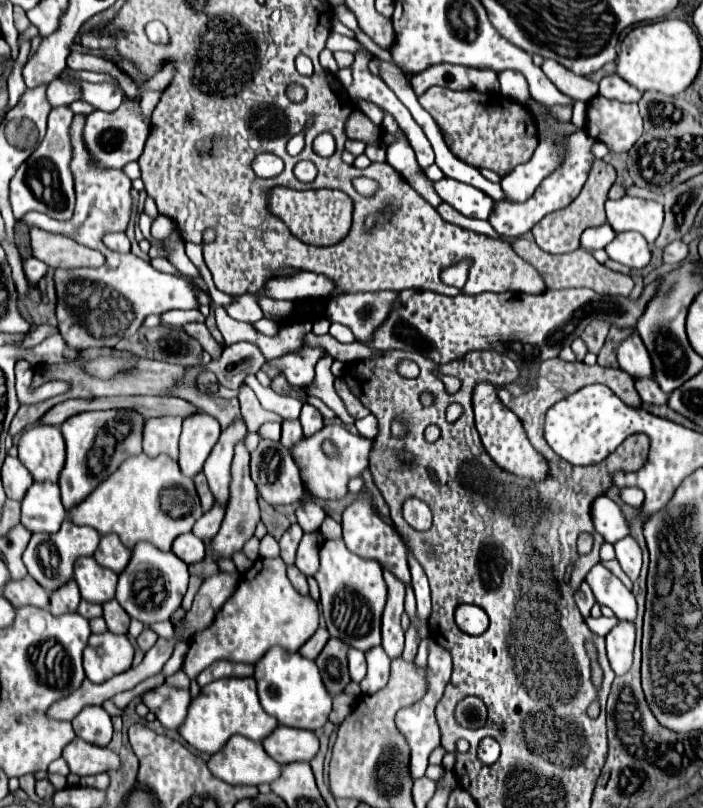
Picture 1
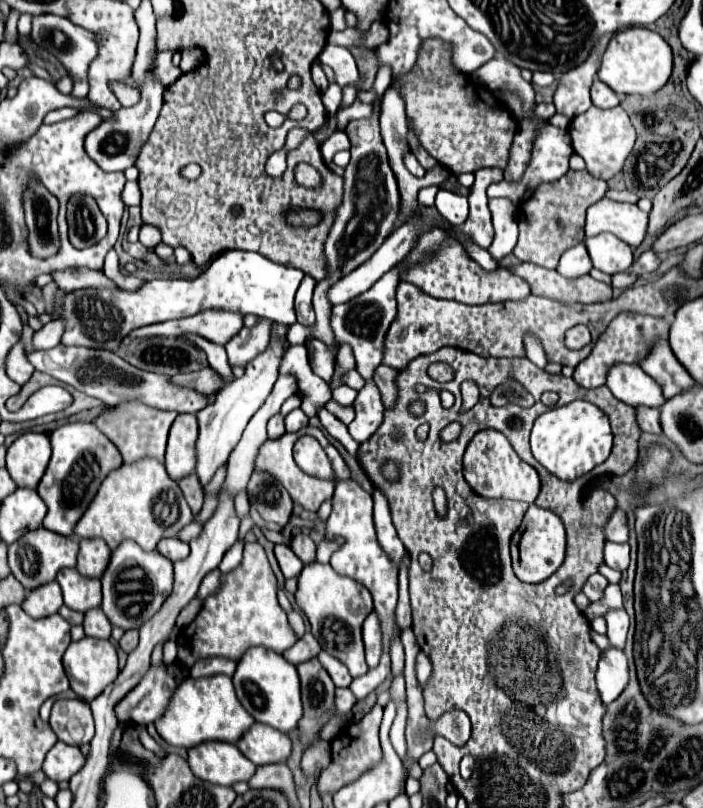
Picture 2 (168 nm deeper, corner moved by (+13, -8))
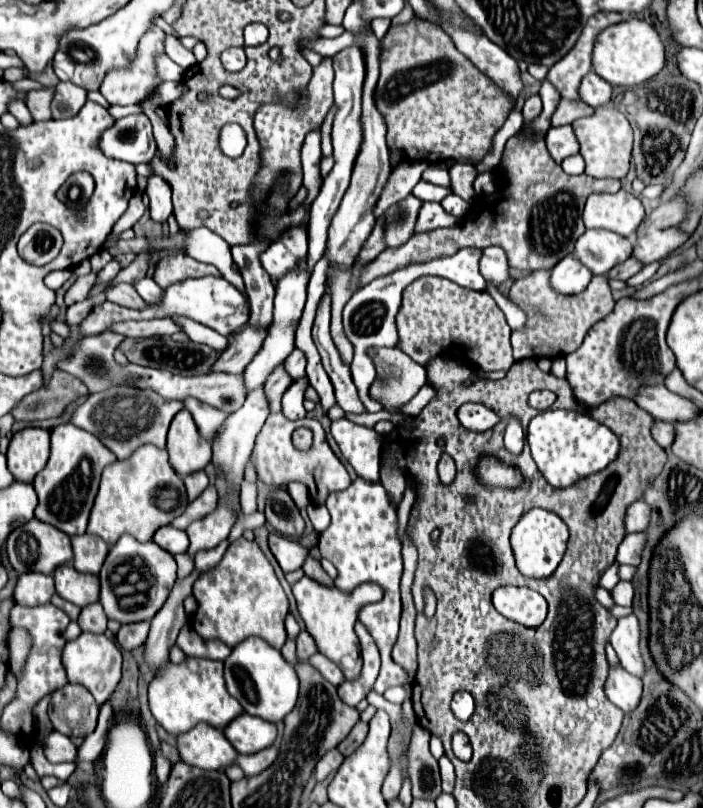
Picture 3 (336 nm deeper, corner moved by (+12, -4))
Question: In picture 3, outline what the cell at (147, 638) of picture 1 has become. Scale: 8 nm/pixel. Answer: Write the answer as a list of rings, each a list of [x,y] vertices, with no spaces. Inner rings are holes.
[[[136,622],[132,626],[124,624],[124,626],[120,626],[116,640],[122,650],[134,650],[146,642],[148,630],[150,630],[150,622]]]

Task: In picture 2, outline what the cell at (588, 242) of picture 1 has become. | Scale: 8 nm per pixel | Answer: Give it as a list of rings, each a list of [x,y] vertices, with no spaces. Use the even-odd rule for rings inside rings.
[[[581,244],[569,248],[563,256],[561,256],[561,262],[557,266],[559,274],[563,274],[565,278],[577,278],[577,276],[583,276],[583,274],[589,274],[591,270],[591,258],[587,254],[587,248]]]

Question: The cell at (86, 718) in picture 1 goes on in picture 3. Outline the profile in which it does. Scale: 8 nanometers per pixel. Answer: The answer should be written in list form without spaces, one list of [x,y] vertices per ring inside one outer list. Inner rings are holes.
[[[66,684],[52,692],[48,716],[64,736],[88,736],[96,728],[98,704],[80,684]]]

